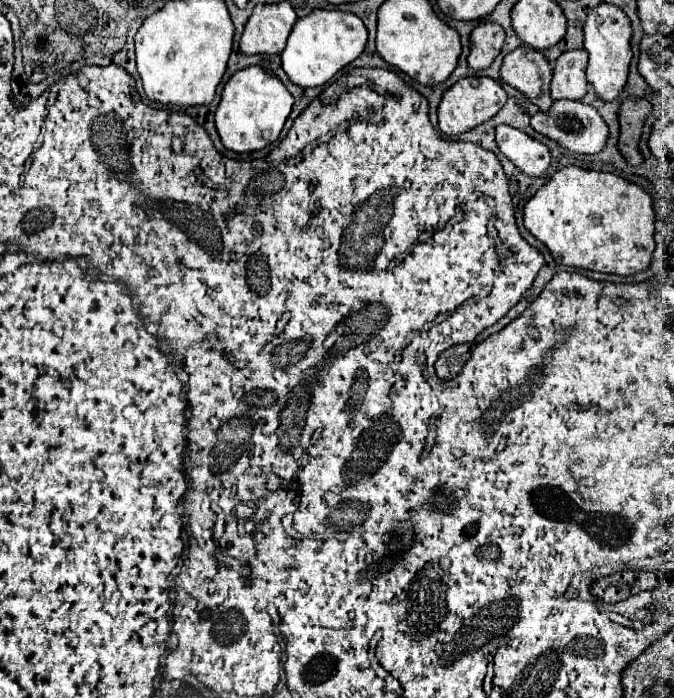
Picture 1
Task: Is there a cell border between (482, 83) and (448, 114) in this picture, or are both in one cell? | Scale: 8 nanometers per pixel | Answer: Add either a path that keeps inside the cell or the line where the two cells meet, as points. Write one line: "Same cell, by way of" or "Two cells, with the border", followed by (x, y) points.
Same cell, by way of (464, 102), (447, 108)

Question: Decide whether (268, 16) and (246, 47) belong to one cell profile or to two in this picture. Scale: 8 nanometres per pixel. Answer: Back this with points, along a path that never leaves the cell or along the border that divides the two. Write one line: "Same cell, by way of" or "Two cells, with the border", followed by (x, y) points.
Same cell, by way of (258, 38)

